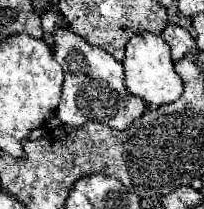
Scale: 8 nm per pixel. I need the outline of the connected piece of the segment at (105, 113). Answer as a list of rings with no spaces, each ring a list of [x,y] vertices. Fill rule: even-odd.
[[[57,28],[53,56],[65,74],[61,102],[55,112],[63,124],[79,128],[87,122],[103,122],[115,130],[123,130],[145,112],[143,102],[137,96],[127,96],[127,90],[123,88],[123,64],[103,48],[87,44],[71,28]]]

